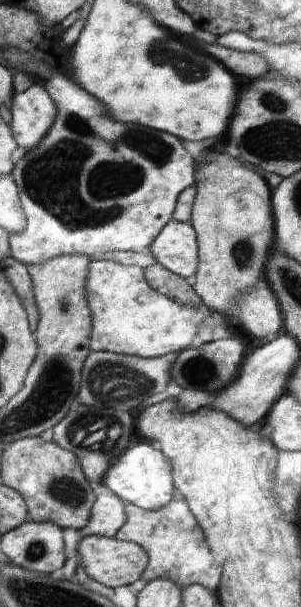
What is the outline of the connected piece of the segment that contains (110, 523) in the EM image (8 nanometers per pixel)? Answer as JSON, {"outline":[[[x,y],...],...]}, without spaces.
{"outline":[[[115,494],[97,495],[87,525],[77,532],[81,539],[90,535],[113,538],[126,521],[126,504]]]}

